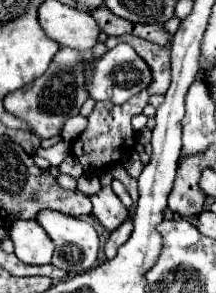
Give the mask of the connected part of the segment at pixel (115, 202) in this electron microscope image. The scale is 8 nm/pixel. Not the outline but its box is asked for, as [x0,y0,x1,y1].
[90,187,128,231]

